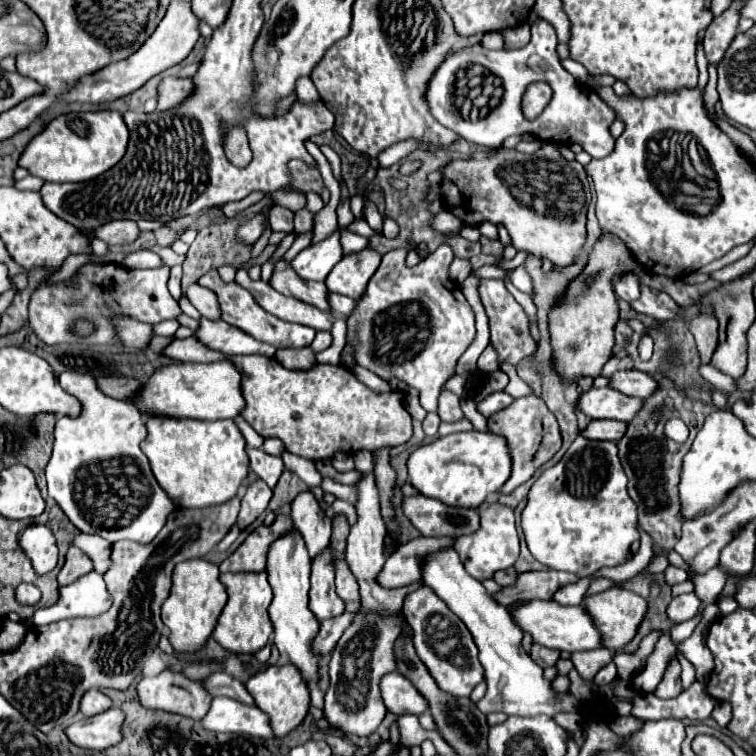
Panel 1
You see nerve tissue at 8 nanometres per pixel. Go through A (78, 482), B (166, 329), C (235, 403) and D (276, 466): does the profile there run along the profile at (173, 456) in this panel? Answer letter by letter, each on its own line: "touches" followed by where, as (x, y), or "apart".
A: touches (150, 466)
B: apart
C: touches (188, 417)
D: touches (248, 460)

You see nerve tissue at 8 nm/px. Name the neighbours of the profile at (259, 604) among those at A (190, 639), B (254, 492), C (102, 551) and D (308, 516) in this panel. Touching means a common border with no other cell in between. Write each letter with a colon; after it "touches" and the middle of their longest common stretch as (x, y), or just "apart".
A: touches (225, 603)
B: apart
C: apart
D: apart

